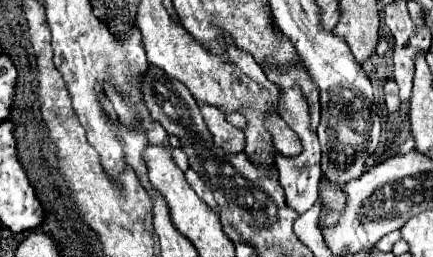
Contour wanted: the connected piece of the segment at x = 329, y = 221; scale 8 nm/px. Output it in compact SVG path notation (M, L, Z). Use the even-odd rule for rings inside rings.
M326 177L320 179L318 185L318 201L322 207L322 223L324 227L332 227L344 213L346 207L346 193L340 185L328 181Z

